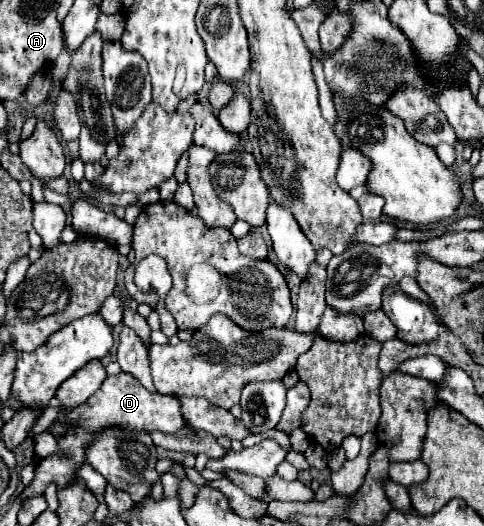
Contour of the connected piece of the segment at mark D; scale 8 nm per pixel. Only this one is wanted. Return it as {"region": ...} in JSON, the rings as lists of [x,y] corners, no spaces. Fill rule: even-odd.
{"region":[[[120,372],[118,376],[108,376],[104,380],[104,384],[100,386],[100,390],[88,398],[88,402],[84,402],[82,406],[68,410],[68,416],[72,420],[78,420],[78,428],[74,428],[72,432],[68,432],[64,438],[58,438],[58,444],[62,450],[68,452],[68,458],[58,458],[58,456],[50,456],[44,458],[38,468],[36,468],[36,478],[34,482],[22,490],[22,498],[30,498],[30,496],[40,496],[44,492],[44,488],[54,482],[58,488],[68,486],[68,482],[74,478],[76,468],[84,462],[86,458],[86,446],[90,444],[90,440],[94,438],[96,432],[100,432],[102,428],[108,426],[124,426],[128,430],[162,430],[162,432],[170,432],[174,434],[176,430],[186,428],[184,418],[180,416],[180,402],[174,396],[164,396],[158,392],[150,392],[146,390],[136,378],[132,378],[126,372]]]}

